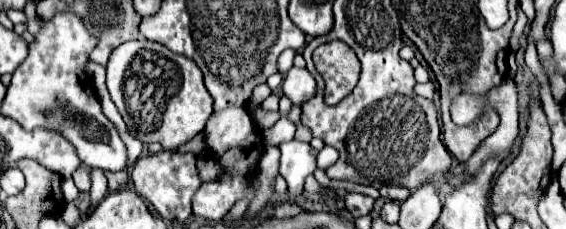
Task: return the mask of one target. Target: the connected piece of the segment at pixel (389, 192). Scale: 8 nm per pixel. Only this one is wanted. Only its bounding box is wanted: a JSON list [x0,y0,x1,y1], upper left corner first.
[379,186,411,202]

